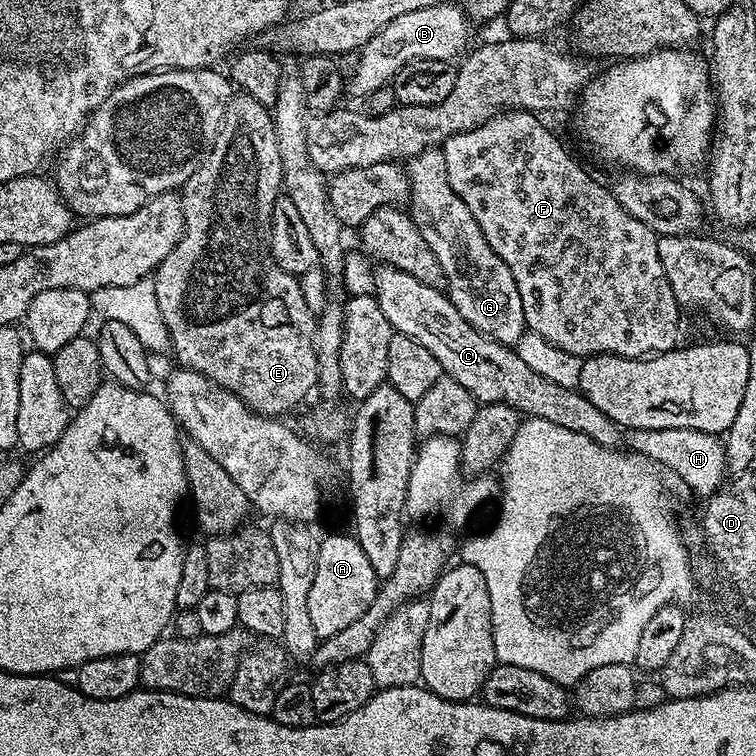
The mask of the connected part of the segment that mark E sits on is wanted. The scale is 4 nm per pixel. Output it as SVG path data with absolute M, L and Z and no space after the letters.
M236 94L231 97L224 111L224 121L220 129L216 131L216 140L208 149L208 155L200 161L200 164L190 174L190 178L182 185L180 196L180 210L184 214L184 233L170 254L156 268L151 277L154 286L154 294L158 300L158 310L162 310L162 322L166 322L168 331L168 342L171 355L176 355L176 364L181 368L189 368L198 374L202 374L218 387L232 392L244 403L247 408L260 416L271 416L273 418L283 417L283 412L296 408L308 396L311 388L317 387L316 374L318 364L316 362L316 351L314 350L314 334L316 333L317 313L306 306L306 298L302 298L302 290L297 277L291 272L282 270L282 266L276 264L270 247L270 233L272 231L272 210L274 202L282 194L284 183L284 167L278 154L278 138L276 137L276 123L272 120L272 113L269 105L258 102L258 98L250 98L243 94Z

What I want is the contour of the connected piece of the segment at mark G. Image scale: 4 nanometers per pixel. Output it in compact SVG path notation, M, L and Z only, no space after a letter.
M427 148L419 152L407 161L406 173L412 204L410 215L422 238L426 238L426 246L430 246L430 250L434 250L434 258L438 258L443 283L448 283L448 300L454 302L458 314L462 314L462 318L466 318L474 330L486 334L499 344L514 346L526 331L522 294L518 294L518 286L506 262L494 254L478 222L474 222L470 206L466 206L466 202L454 194L446 178L443 151Z

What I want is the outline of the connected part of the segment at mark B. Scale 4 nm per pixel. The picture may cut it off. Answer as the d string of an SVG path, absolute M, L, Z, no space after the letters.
M448 2L430 6L426 10L410 10L410 14L401 14L399 18L394 18L394 22L378 30L378 34L374 34L374 38L370 38L370 42L366 42L366 46L360 49L358 68L354 76L346 80L347 95L363 98L374 90L391 85L398 70L416 60L451 61L452 56L459 57L465 51L468 27L470 21L465 9Z

